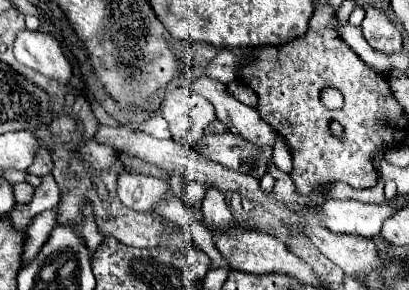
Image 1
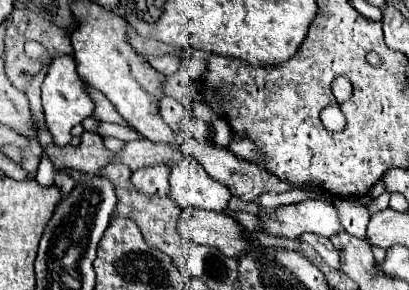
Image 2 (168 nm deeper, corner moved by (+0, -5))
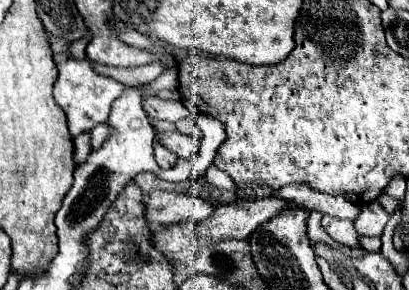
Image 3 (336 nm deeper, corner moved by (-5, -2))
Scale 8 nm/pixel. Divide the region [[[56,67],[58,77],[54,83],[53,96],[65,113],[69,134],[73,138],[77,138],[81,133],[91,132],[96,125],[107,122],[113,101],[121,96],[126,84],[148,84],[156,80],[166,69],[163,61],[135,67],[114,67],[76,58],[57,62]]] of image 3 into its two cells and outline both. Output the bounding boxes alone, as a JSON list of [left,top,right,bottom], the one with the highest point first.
[[53,58,125,138],[90,61,166,84]]

